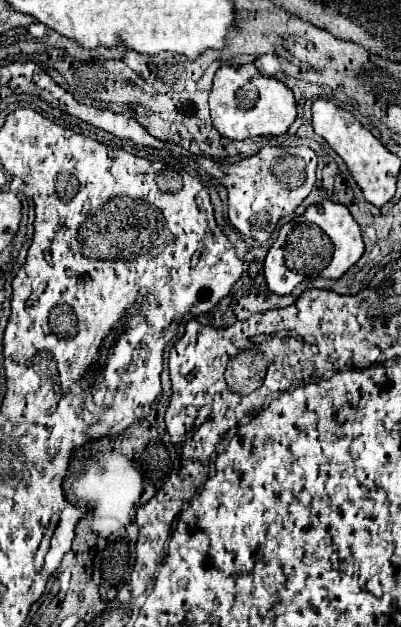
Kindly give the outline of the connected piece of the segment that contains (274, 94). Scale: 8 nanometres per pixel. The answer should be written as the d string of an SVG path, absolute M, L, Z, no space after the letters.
M253 63L241 67L219 67L209 93L209 109L213 127L231 141L243 141L257 135L283 135L295 121L293 91L273 77L265 77Z

